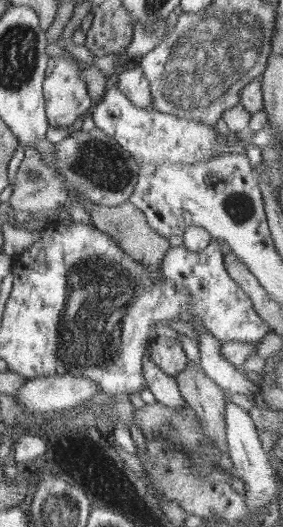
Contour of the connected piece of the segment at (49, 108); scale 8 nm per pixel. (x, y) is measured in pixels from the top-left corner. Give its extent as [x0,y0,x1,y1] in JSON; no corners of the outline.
[43,55,95,128]

